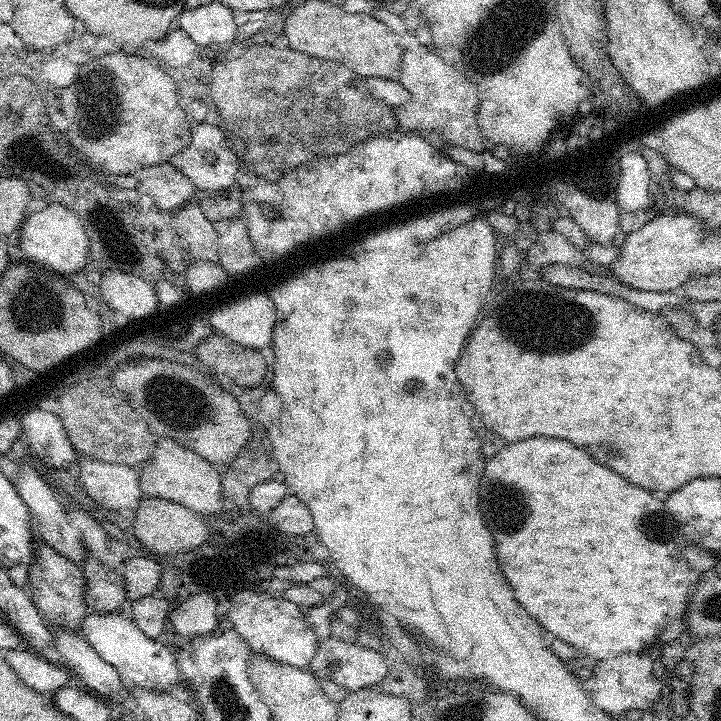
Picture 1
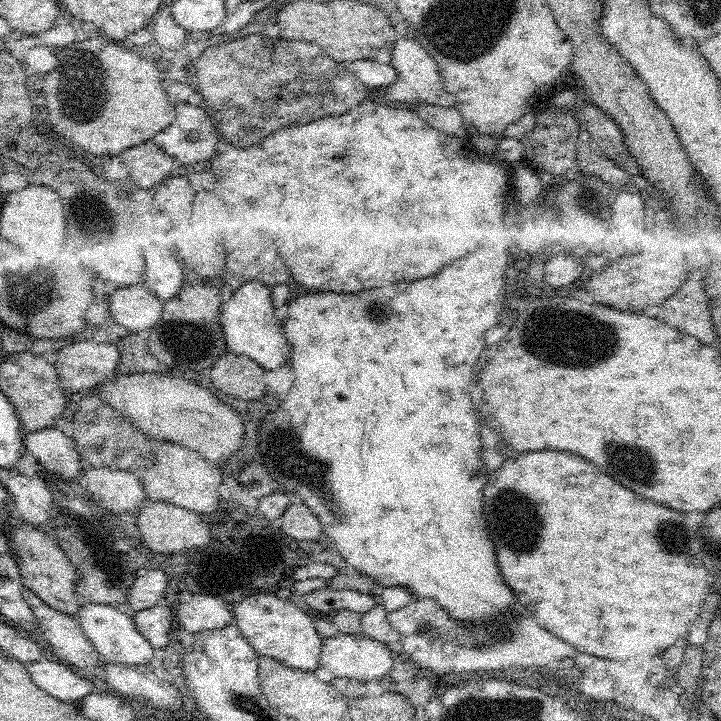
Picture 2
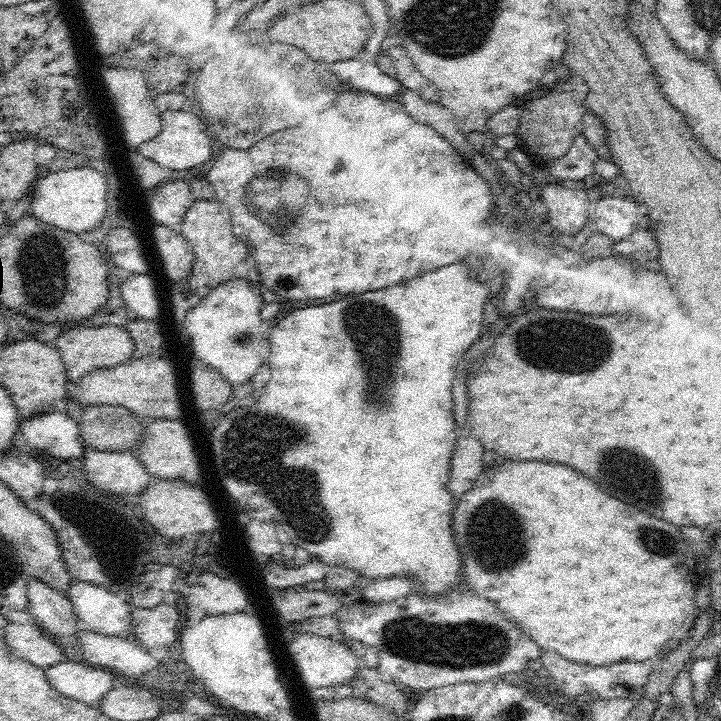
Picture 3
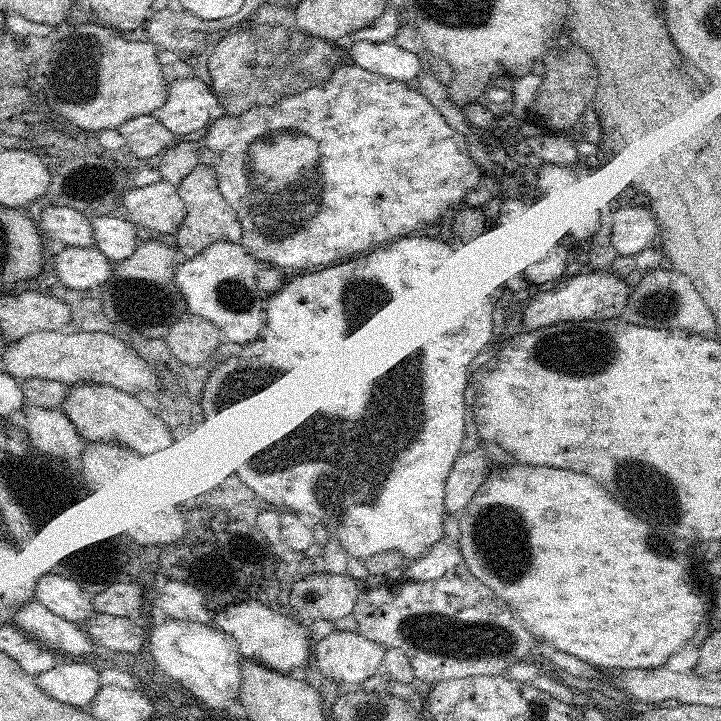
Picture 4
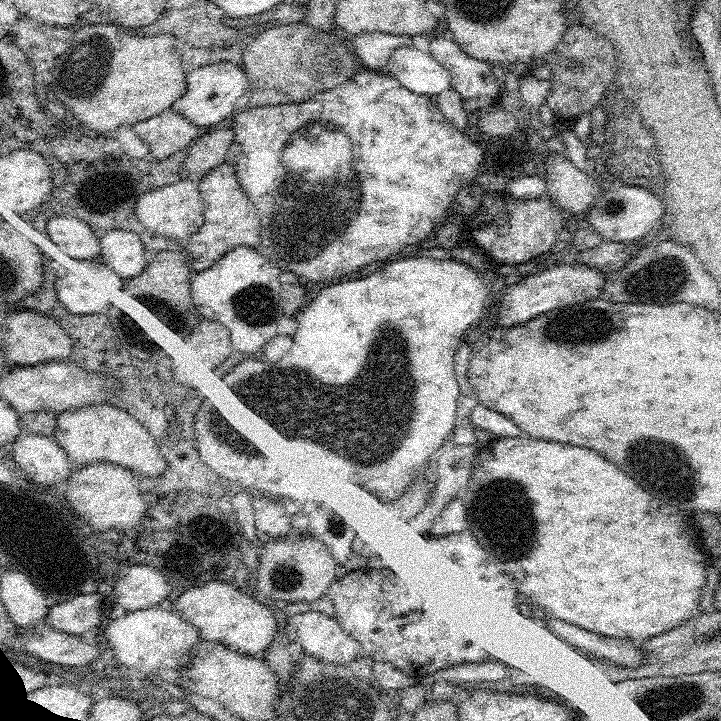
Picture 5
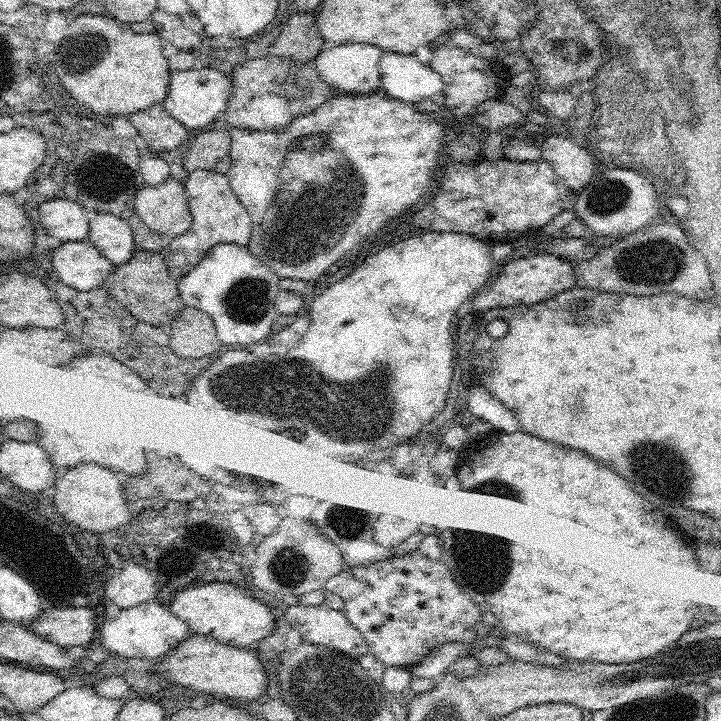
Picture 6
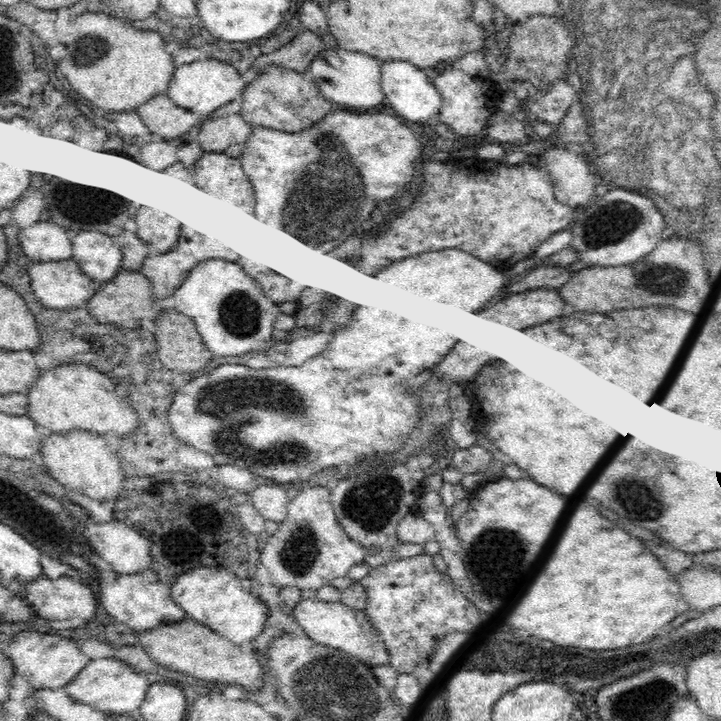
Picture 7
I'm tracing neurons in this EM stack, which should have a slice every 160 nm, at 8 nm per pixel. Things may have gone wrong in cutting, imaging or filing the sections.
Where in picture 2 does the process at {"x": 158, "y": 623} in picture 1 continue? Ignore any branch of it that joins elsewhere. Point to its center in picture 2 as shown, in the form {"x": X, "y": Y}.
{"x": 154, "y": 622}

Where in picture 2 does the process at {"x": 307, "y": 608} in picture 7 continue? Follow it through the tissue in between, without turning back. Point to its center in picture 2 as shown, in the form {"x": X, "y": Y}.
{"x": 357, "y": 657}

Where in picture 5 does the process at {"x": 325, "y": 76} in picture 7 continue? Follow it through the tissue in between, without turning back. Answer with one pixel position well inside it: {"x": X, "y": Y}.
{"x": 372, "y": 49}

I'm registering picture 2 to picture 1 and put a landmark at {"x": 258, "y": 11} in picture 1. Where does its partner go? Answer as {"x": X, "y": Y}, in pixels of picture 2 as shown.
{"x": 244, "y": 3}

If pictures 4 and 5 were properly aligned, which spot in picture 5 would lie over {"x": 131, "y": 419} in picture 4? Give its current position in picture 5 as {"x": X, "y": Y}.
{"x": 139, "y": 455}

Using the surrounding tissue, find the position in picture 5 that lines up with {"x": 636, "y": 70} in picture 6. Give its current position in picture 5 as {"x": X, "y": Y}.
{"x": 637, "y": 85}

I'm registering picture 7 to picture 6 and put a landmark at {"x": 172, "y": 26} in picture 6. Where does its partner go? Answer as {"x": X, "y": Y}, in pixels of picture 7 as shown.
{"x": 178, "y": 25}

